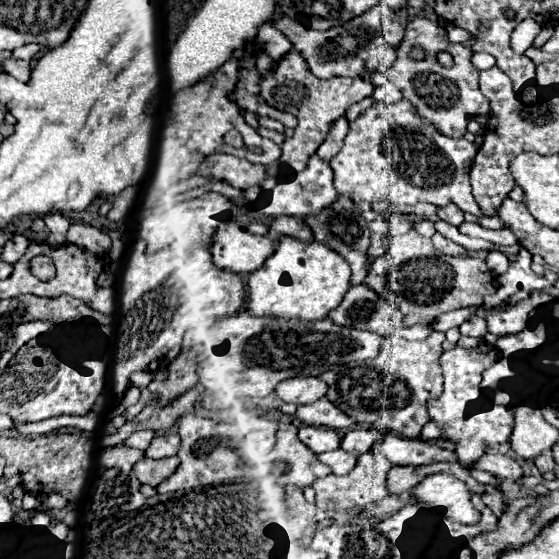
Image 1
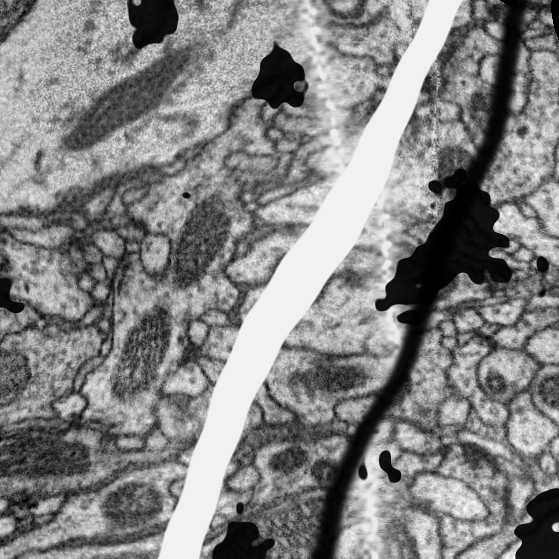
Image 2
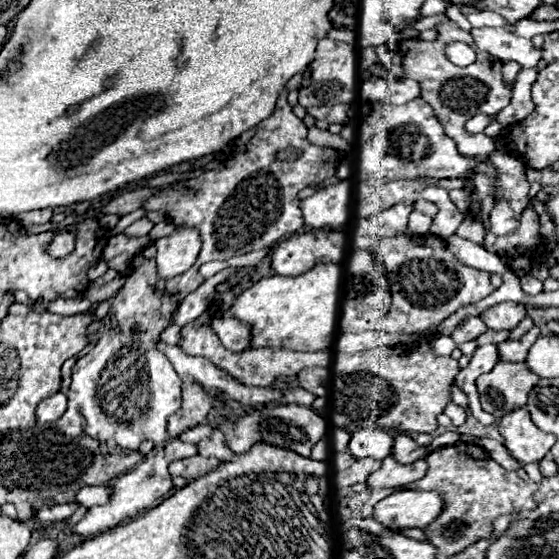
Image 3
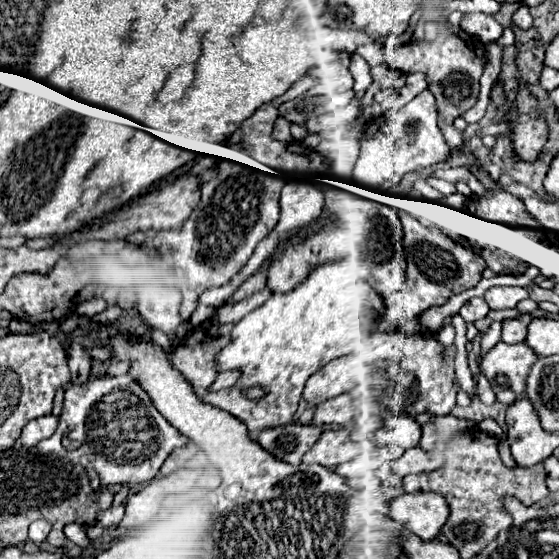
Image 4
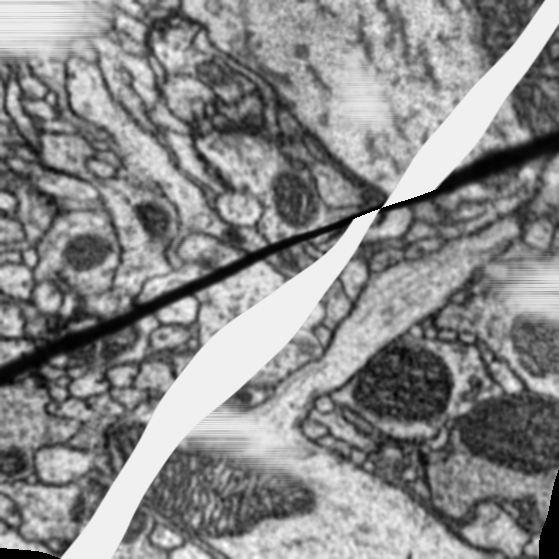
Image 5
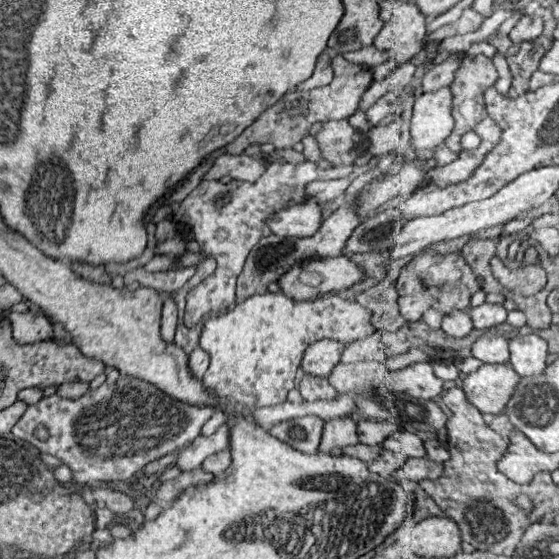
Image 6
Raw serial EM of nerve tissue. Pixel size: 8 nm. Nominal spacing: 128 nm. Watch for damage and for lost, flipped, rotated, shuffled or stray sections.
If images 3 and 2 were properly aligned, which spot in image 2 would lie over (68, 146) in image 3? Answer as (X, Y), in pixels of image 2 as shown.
(49, 150)

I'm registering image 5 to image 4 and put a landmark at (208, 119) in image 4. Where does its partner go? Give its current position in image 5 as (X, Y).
(321, 100)

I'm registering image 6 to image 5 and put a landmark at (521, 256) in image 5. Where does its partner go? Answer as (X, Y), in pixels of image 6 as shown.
(19, 295)

